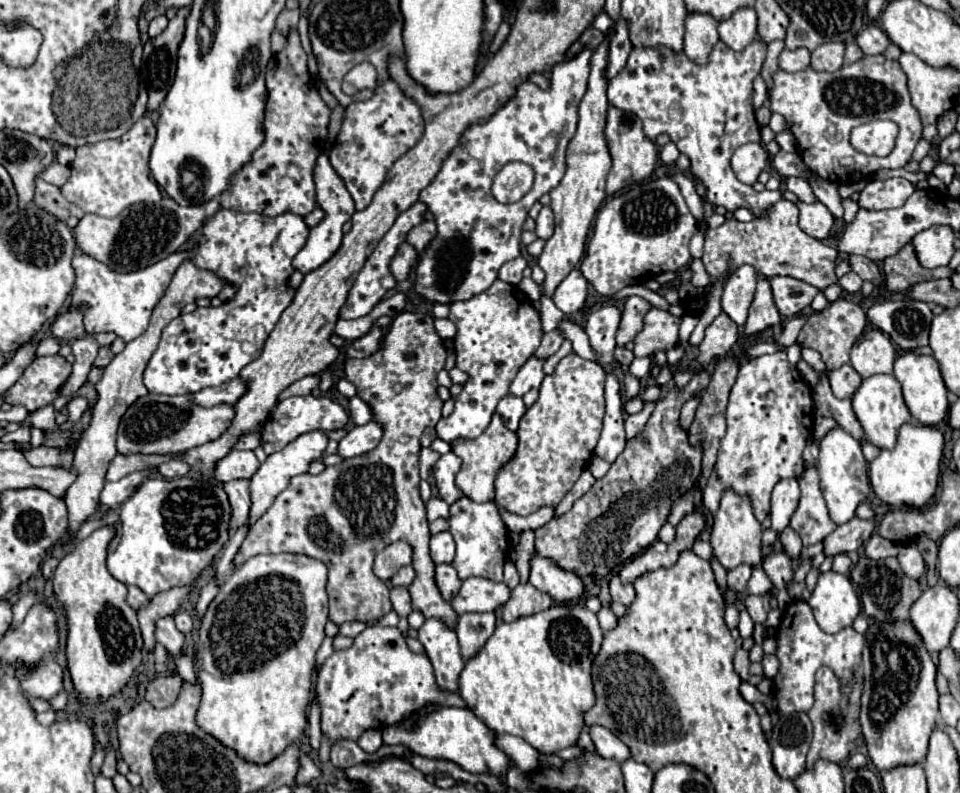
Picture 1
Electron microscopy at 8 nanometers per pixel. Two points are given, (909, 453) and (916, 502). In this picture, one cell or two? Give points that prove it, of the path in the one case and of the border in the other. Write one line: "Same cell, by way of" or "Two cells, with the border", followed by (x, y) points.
Same cell, by way of (908, 478)

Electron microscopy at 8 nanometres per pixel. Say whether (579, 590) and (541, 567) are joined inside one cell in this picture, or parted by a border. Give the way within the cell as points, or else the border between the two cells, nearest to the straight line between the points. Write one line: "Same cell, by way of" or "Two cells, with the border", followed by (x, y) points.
Same cell, by way of (569, 594)

